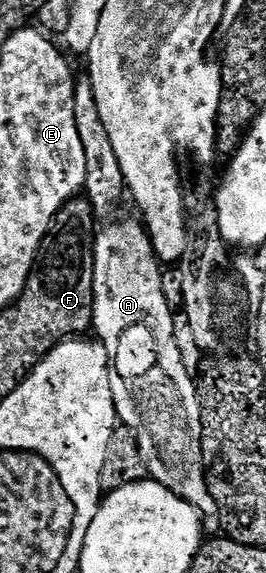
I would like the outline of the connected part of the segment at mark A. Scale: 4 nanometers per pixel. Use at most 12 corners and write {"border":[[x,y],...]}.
{"border":[[138,217],[100,225],[94,333],[150,481],[216,513],[196,379]]}

